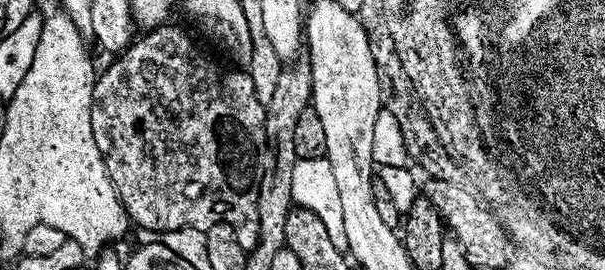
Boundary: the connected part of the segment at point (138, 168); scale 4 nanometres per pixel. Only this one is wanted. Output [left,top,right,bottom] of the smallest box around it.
[90,24,267,252]

